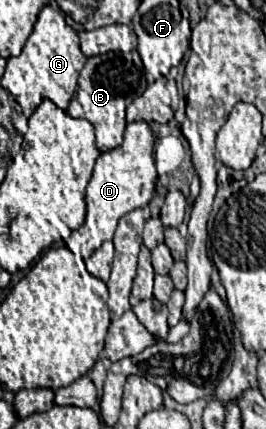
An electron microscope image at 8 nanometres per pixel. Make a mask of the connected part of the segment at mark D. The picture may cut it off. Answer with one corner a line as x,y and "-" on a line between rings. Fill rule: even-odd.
131,122
125,128
125,138
121,146
99,154
93,176
87,184
87,218
81,228
71,232
73,252
79,252
83,258
89,258
105,240
113,238
117,222
121,216
145,208
155,192
157,170
153,160
155,138
147,122

